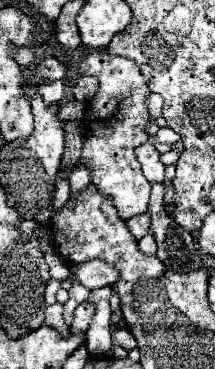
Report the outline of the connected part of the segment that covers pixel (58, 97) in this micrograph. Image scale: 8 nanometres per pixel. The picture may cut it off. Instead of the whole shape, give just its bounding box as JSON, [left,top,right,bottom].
[38,81,64,105]

